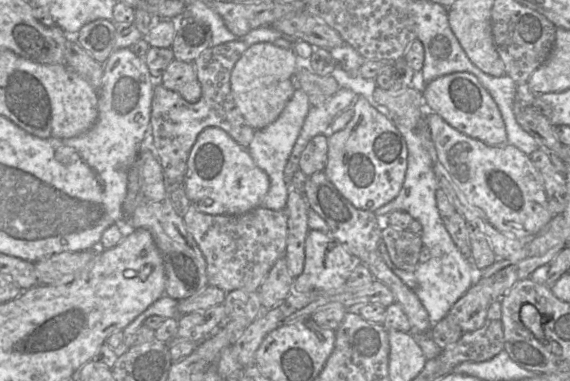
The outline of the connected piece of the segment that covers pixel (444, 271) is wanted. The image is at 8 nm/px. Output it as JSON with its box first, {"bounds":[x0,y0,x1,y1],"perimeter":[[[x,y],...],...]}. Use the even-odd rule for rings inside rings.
{"bounds":[374,117,479,326],"perimeter":[[[392,117],[392,122],[401,132],[407,144],[407,170],[398,195],[374,213],[377,216],[385,216],[396,210],[409,213],[413,219],[421,223],[422,243],[429,249],[431,257],[427,262],[418,264],[414,271],[405,271],[393,264],[384,242],[379,243],[378,251],[385,264],[418,296],[433,326],[449,313],[454,303],[467,292],[473,283],[478,282],[476,270],[479,269],[462,255],[443,224],[436,203],[438,179],[433,169],[432,158],[418,136],[417,128],[412,129],[406,124],[405,119],[399,117]]]}

